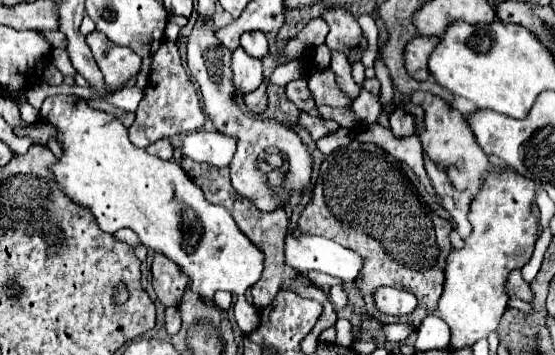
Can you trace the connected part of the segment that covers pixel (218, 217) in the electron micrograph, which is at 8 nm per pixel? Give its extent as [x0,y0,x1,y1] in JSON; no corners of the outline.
[40,95,262,334]

